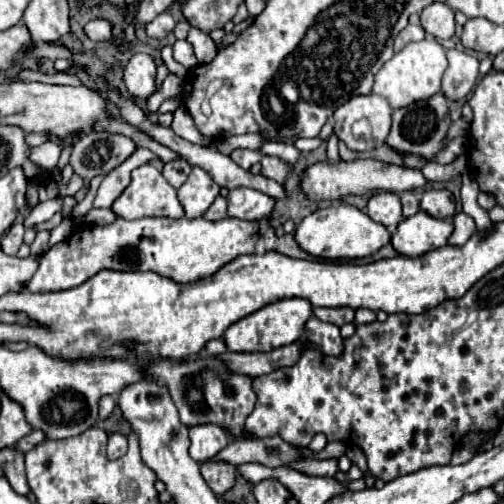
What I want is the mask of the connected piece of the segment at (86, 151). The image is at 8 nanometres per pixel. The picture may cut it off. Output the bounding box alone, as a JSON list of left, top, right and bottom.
[69,131,135,181]

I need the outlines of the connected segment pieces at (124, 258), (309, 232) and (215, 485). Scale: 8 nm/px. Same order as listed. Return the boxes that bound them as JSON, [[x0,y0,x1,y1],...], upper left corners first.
[[27,217,271,293],[295,203,391,259],[201,461,239,495]]

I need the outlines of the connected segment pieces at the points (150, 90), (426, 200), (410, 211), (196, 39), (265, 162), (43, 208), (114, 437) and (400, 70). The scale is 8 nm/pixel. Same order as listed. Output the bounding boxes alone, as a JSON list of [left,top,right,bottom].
[[123,53,155,99],[421,189,455,219],[401,191,419,217],[187,27,217,64],[261,155,289,183],[24,197,62,228],[107,433,127,459],[373,37,447,109]]

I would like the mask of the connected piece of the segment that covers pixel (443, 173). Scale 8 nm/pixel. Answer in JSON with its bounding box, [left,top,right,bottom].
[421,155,467,181]

